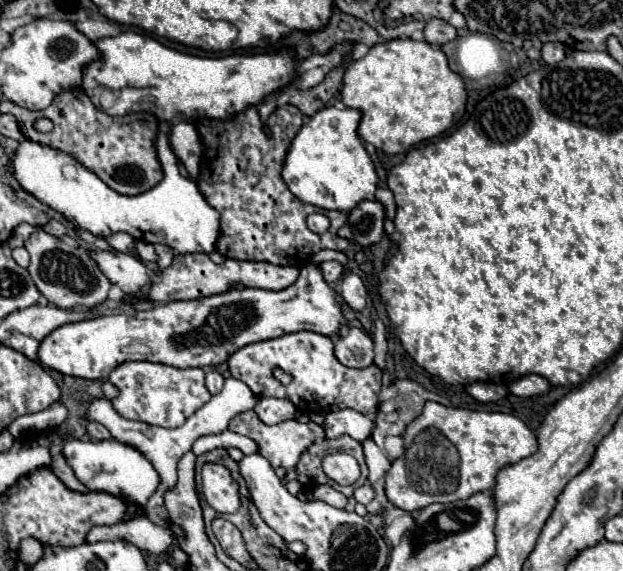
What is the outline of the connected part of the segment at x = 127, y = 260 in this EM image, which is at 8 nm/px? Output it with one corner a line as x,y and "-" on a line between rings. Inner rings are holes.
92,249
92,259
100,265
102,273
128,295
134,295
140,287
150,283
148,269
140,263
138,257
120,253
120,251
98,251

